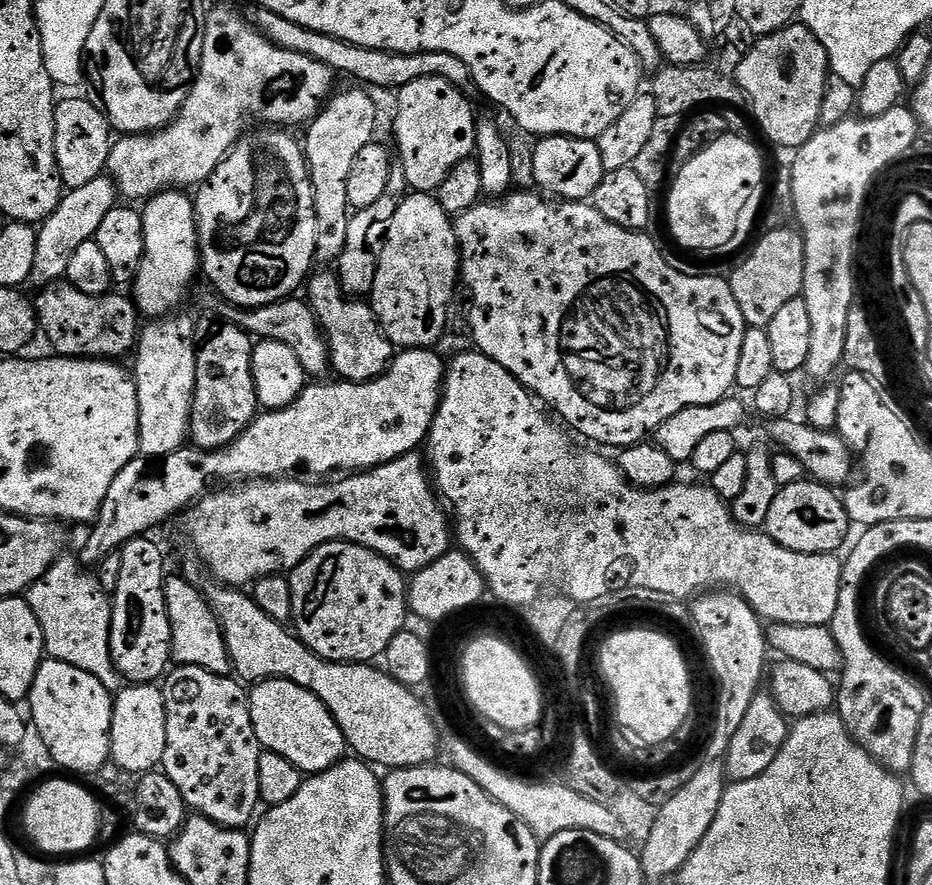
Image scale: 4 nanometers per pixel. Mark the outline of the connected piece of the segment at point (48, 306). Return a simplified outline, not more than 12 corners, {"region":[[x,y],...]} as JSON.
{"region":[[67,282],[35,297],[61,356],[123,361],[142,317],[124,296]]}

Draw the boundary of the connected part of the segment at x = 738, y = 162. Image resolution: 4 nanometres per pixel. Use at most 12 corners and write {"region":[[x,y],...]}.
{"region":[[718,138],[667,189],[692,252],[736,252],[766,200],[764,160]]}

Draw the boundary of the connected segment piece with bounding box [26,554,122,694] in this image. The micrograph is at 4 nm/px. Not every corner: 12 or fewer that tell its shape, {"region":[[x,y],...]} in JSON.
{"region":[[75,555],[26,593],[45,653],[115,694],[109,593]]}

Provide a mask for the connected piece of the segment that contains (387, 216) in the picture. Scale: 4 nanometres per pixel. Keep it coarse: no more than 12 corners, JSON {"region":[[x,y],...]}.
{"region":[[393,163],[386,194],[351,213],[338,261],[344,291],[371,293],[388,227],[410,189]]}

